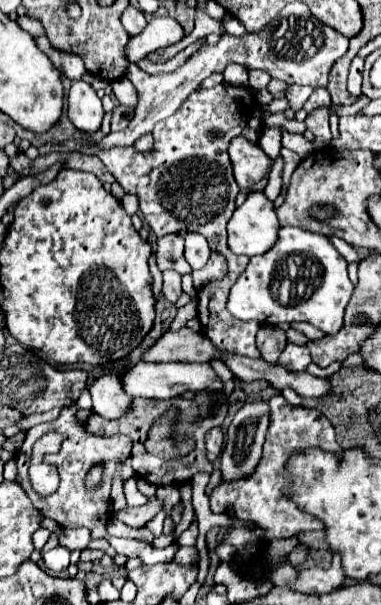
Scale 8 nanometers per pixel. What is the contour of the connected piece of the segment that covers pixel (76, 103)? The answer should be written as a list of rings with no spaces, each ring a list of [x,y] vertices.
[[[75,80],[69,90],[67,102],[69,102],[69,120],[77,130],[85,134],[93,134],[101,128],[105,112],[101,100],[87,82]]]

